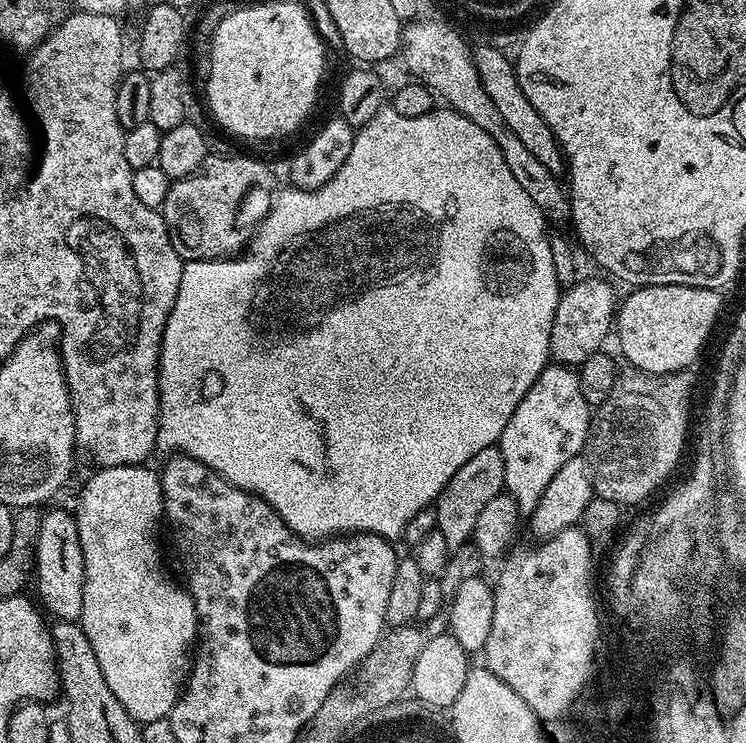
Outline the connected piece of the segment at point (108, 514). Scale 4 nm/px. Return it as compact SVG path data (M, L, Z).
M144 464L110 466L109 468L97 467L95 471L96 473L85 482L84 489L80 492L80 505L74 508L78 538L82 542L82 558L84 559L82 614L78 623L89 638L90 646L94 646L94 655L98 657L98 666L102 670L102 678L106 678L106 686L110 686L110 690L114 690L114 698L118 698L118 702L122 702L126 714L130 714L132 720L143 726L150 722L169 719L172 715L172 707L176 704L180 693L184 691L194 659L194 645L198 640L196 607L187 587L183 583L175 584L172 581L172 576L164 569L164 560L160 557L160 520L162 524L165 519L164 495L160 485L160 476L157 473L152 473Z

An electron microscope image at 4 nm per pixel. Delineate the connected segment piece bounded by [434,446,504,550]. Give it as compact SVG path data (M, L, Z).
M493 446L486 450L478 450L466 466L462 466L446 482L446 486L434 501L436 510L436 531L446 538L449 549L455 549L469 543L474 530L474 522L478 514L486 507L486 502L504 491L504 467L502 466L502 454L499 447Z

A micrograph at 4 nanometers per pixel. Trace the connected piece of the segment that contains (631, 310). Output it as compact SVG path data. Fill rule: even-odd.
M650 286L637 288L629 293L625 300L623 297L619 301L614 317L614 336L620 339L620 352L628 359L627 363L643 372L655 372L674 369L676 364L692 360L692 352L700 348L700 340L704 340L704 332L708 332L708 324L712 324L712 316L716 316L716 296L712 296L712 289L694 286Z

